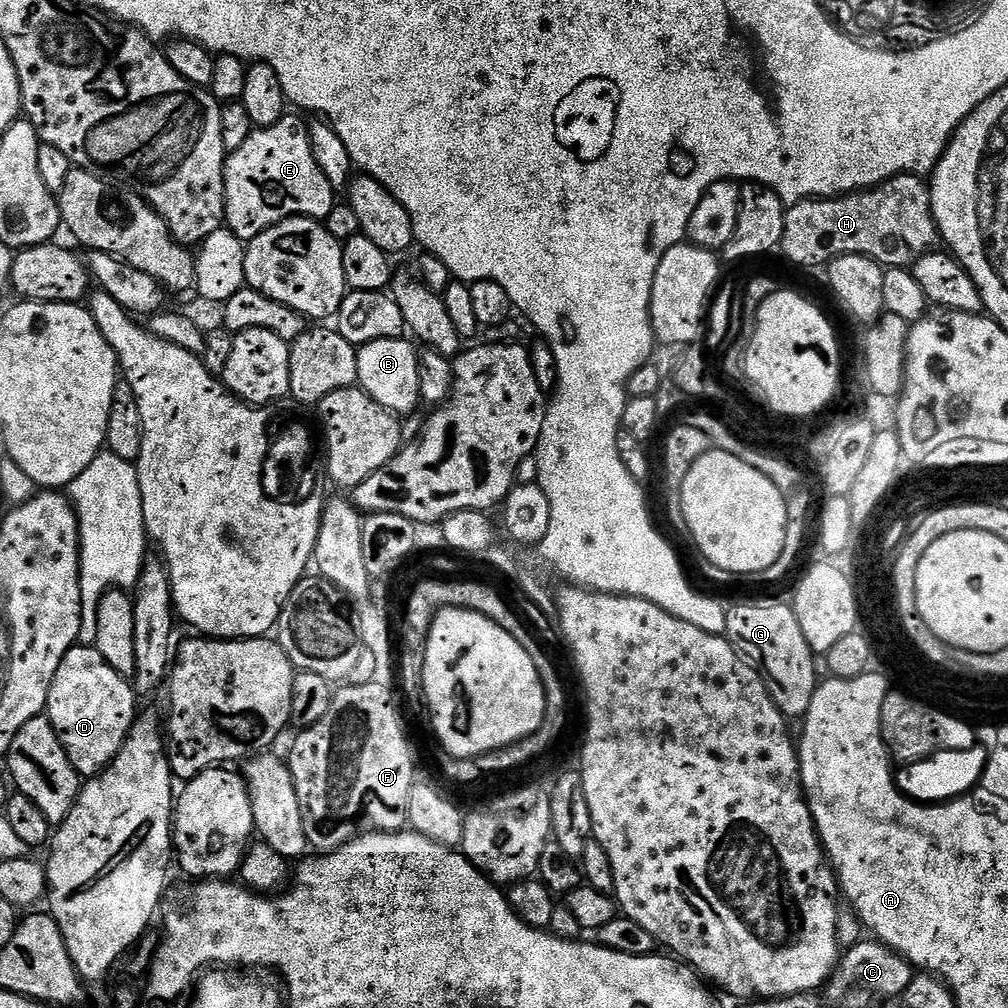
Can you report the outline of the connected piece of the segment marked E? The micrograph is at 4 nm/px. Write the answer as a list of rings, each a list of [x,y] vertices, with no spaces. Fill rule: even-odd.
[[[286,114],[274,126],[257,128],[224,161],[224,218],[239,240],[249,241],[291,216],[327,221],[338,194],[314,162],[308,124]]]

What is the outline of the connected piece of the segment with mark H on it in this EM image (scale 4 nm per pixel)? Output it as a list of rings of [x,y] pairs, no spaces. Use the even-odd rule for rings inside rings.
[[[905,174],[847,196],[795,201],[784,213],[779,251],[800,268],[816,268],[840,256],[858,254],[878,261],[885,269],[911,269],[940,240],[932,216],[932,189],[920,180],[919,175]]]

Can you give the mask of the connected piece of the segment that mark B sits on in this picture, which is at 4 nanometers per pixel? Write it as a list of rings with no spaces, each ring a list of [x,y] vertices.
[[[386,338],[378,342],[359,345],[358,384],[374,402],[378,402],[387,412],[396,413],[397,417],[407,417],[421,407],[420,387],[418,386],[418,366],[420,358],[418,348],[411,339]]]

